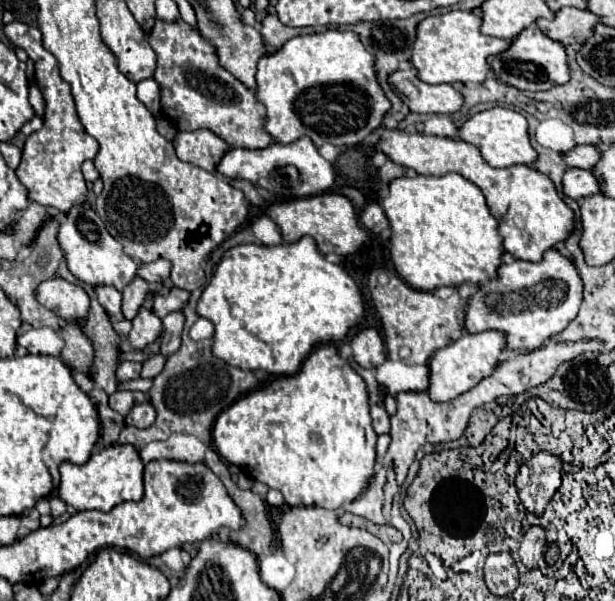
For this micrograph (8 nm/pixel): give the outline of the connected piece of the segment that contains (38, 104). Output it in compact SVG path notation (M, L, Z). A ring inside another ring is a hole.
M36 83L30 85L30 105L32 105L34 113L36 113L40 119L44 119L44 99L42 99L42 93L40 93L40 89L36 87Z

